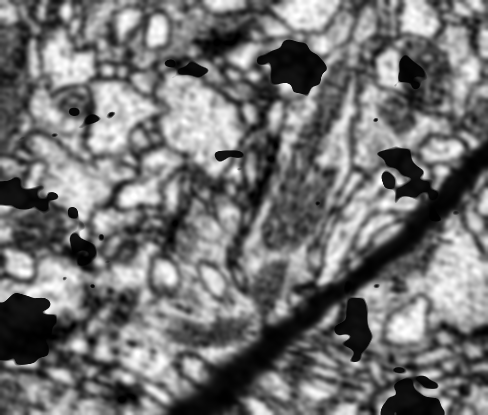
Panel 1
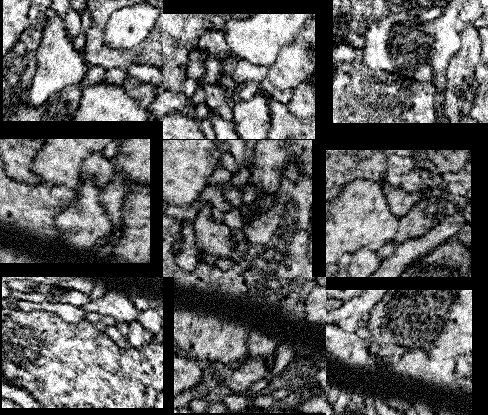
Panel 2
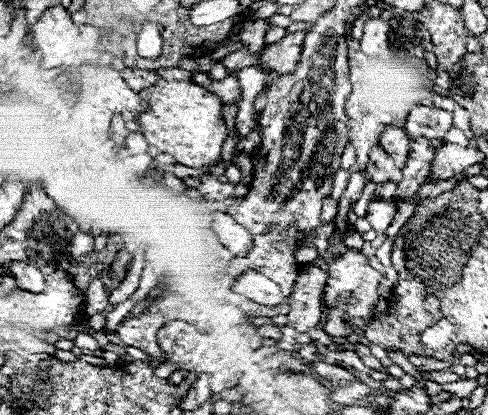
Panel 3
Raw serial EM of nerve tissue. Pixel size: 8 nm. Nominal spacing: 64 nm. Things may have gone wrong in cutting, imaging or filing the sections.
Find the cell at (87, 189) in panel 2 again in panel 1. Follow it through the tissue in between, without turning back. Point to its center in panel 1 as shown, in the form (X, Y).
(155, 168)

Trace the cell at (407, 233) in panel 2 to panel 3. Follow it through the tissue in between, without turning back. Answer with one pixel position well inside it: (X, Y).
(451, 161)

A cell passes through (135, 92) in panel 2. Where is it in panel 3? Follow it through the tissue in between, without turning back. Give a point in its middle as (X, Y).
(135, 81)

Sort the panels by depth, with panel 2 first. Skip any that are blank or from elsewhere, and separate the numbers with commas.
2, 1, 3

